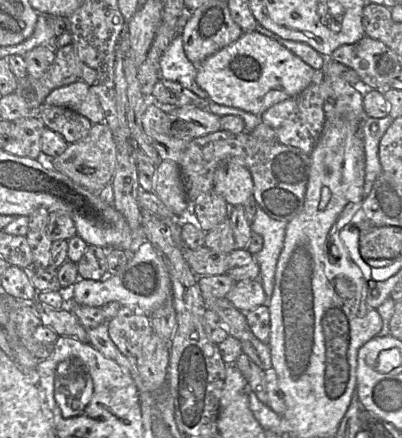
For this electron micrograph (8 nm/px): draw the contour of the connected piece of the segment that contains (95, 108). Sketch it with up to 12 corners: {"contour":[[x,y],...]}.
{"contour":[[83,80],[52,90],[44,105],[68,108],[93,124],[105,122]]}

